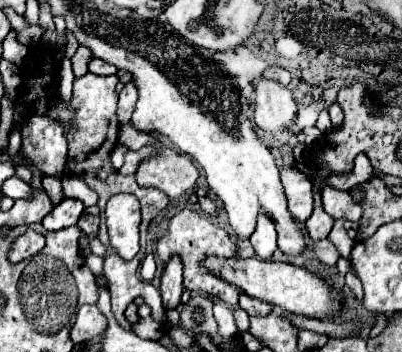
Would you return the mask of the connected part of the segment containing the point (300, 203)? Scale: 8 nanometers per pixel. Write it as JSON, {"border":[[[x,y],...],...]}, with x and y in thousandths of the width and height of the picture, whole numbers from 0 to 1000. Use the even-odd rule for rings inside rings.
{"border":[[[704,466],[699,523],[714,551],[719,602],[729,608],[729,619],[739,631],[759,631],[779,597],[779,545],[774,545],[779,523],[774,523],[774,511],[759,494],[749,494],[744,483],[734,483],[729,472]]]}

